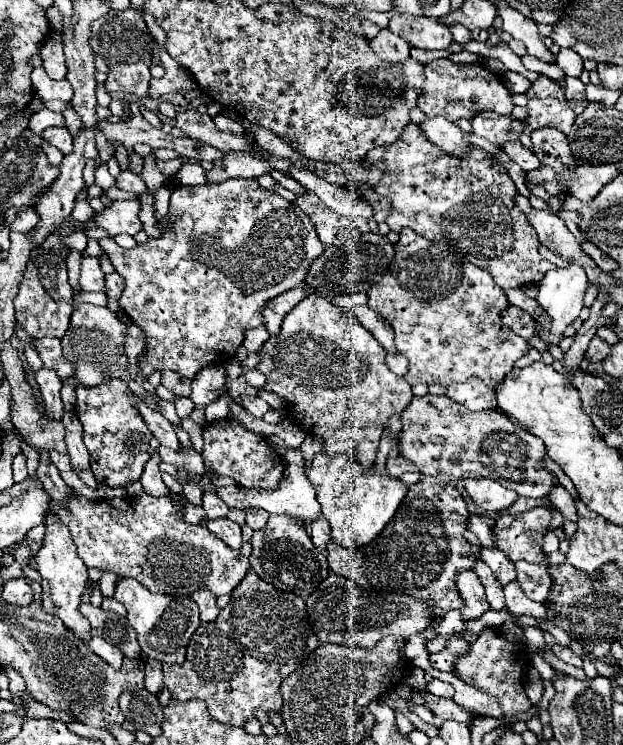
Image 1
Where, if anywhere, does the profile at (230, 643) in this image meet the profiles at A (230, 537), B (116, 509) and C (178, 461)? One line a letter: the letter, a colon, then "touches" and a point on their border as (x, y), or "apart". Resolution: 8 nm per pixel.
A: apart
B: touches (241, 581)
C: apart

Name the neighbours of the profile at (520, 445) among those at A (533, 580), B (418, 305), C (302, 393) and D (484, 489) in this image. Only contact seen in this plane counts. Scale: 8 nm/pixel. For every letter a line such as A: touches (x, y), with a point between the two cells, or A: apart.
A: apart
B: touches (468, 407)
C: touches (407, 405)
D: touches (495, 480)

